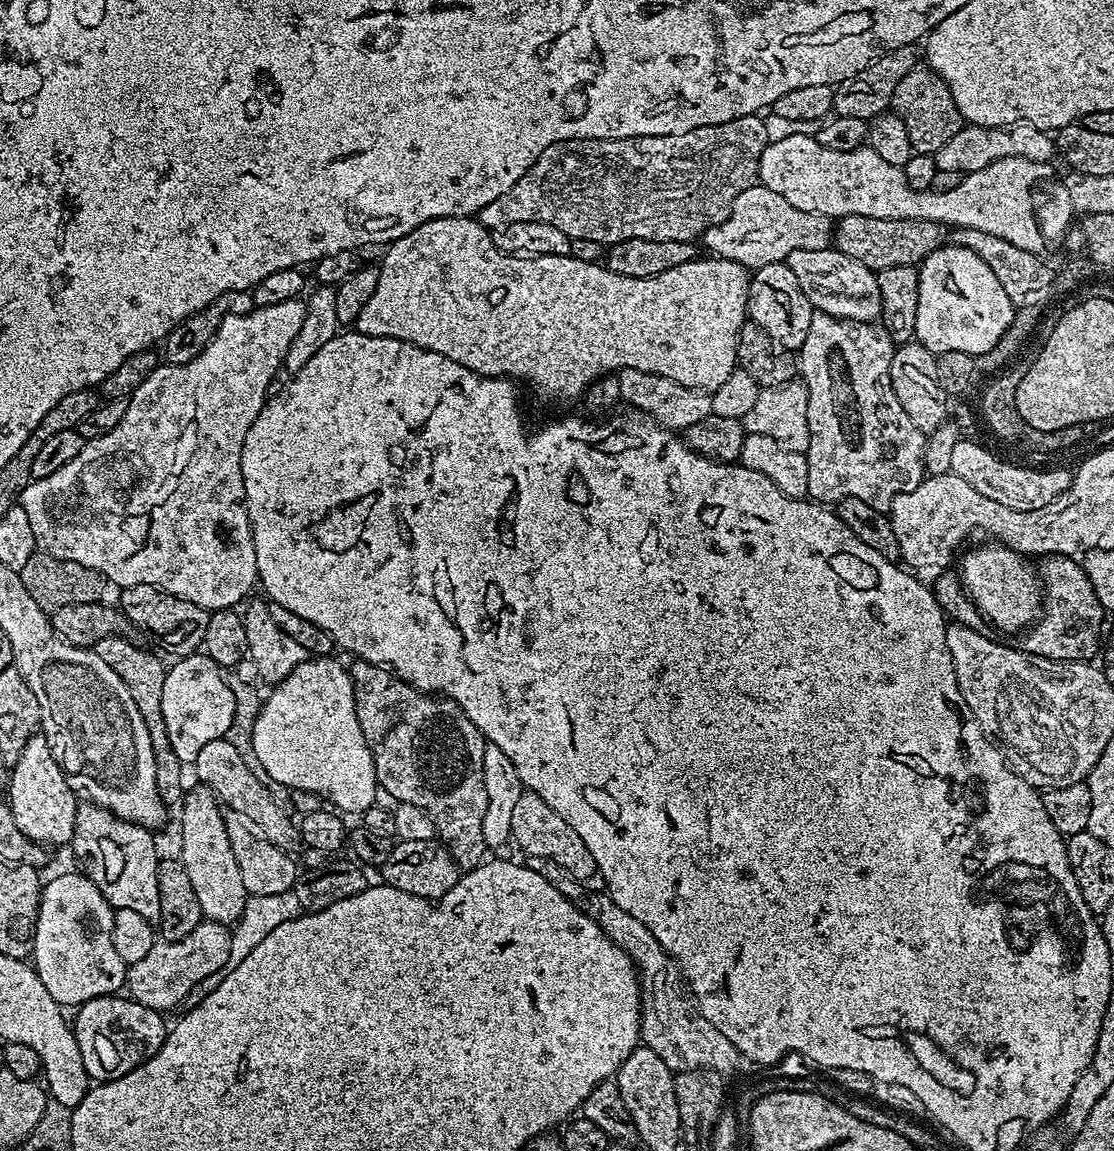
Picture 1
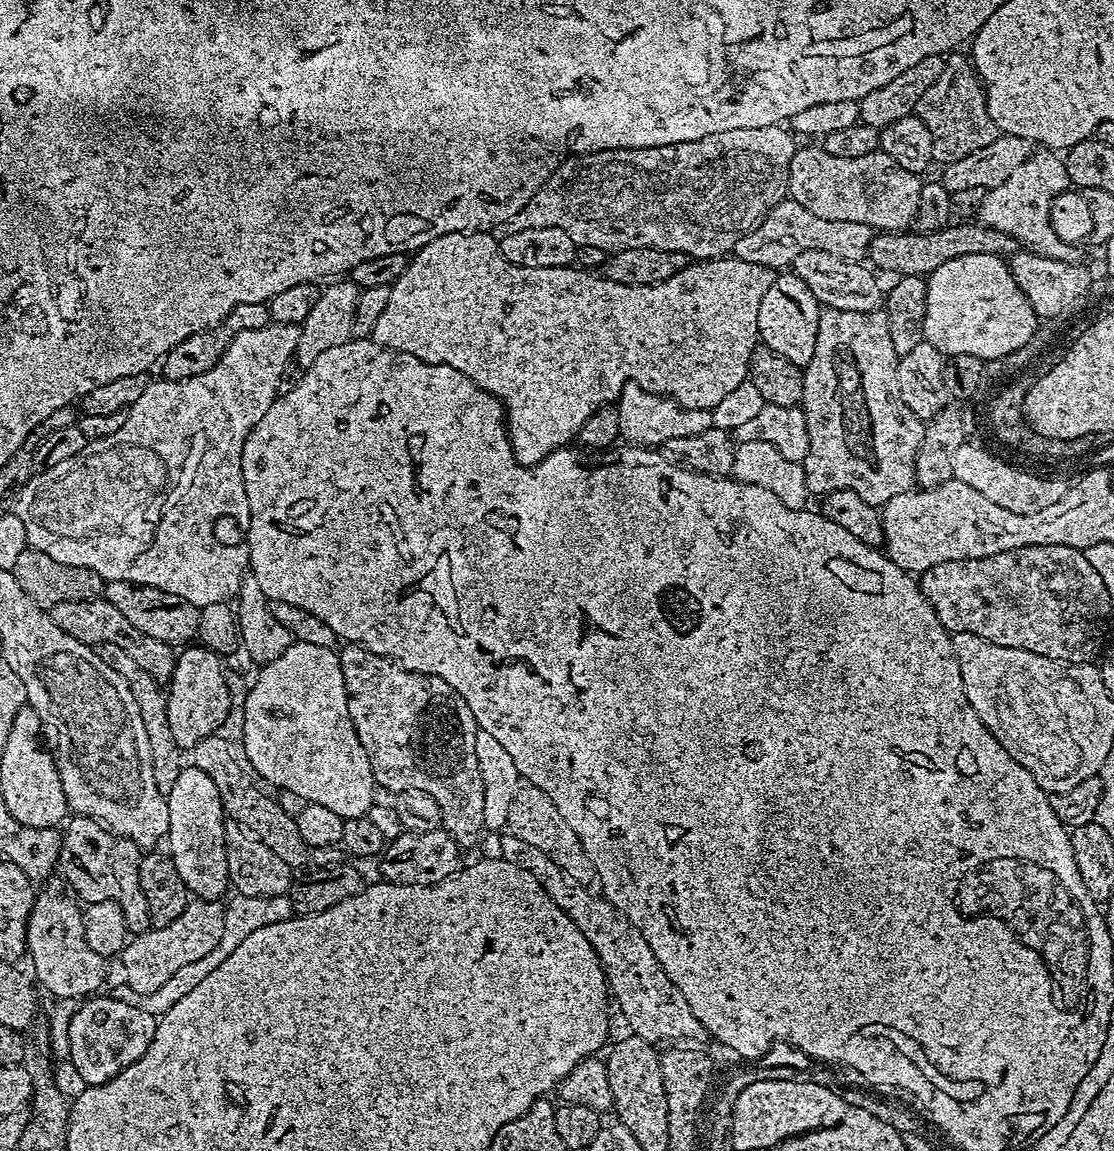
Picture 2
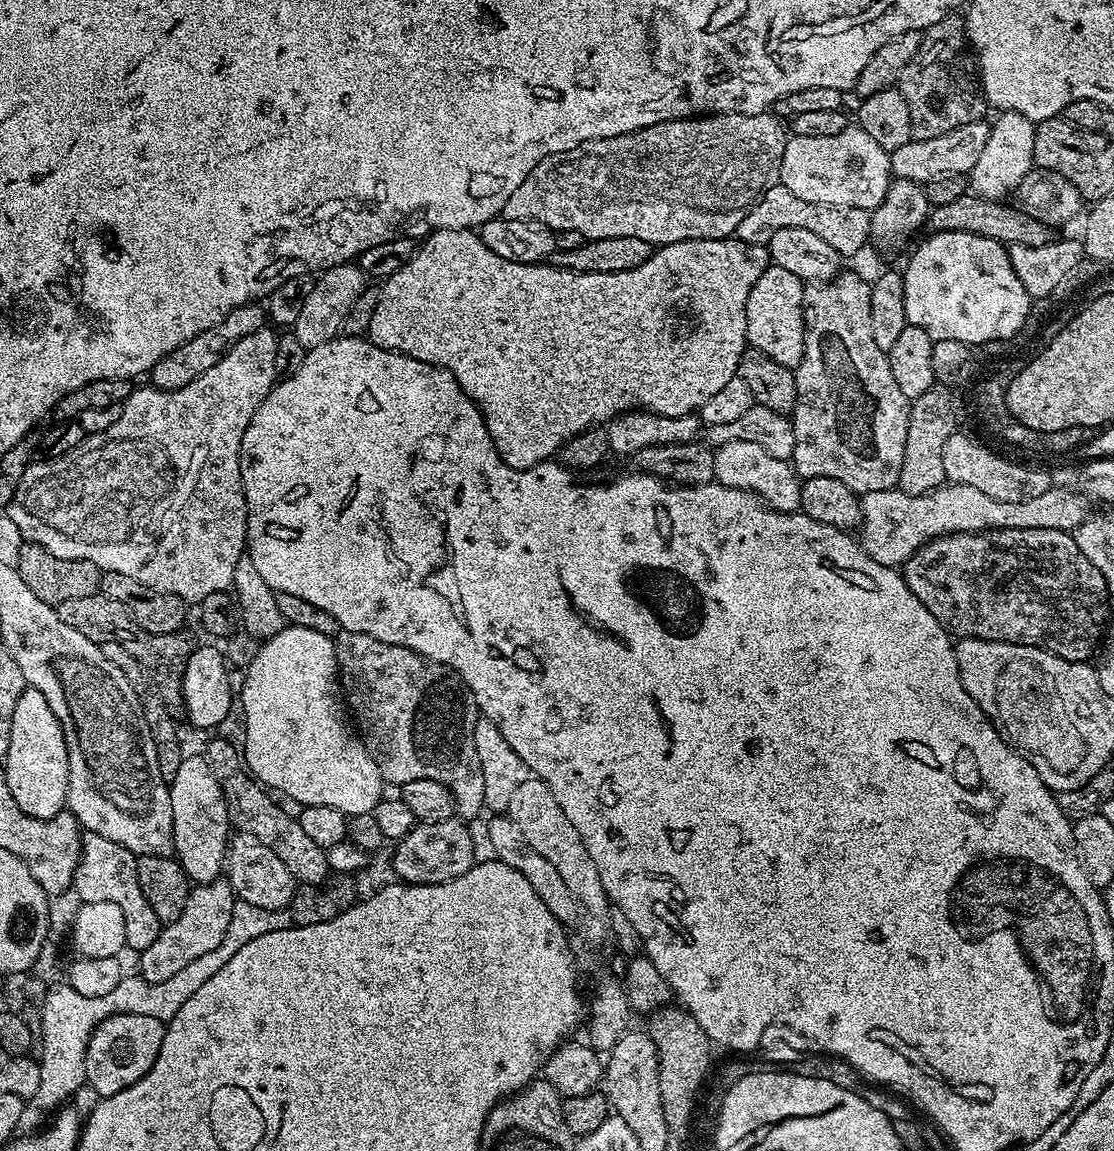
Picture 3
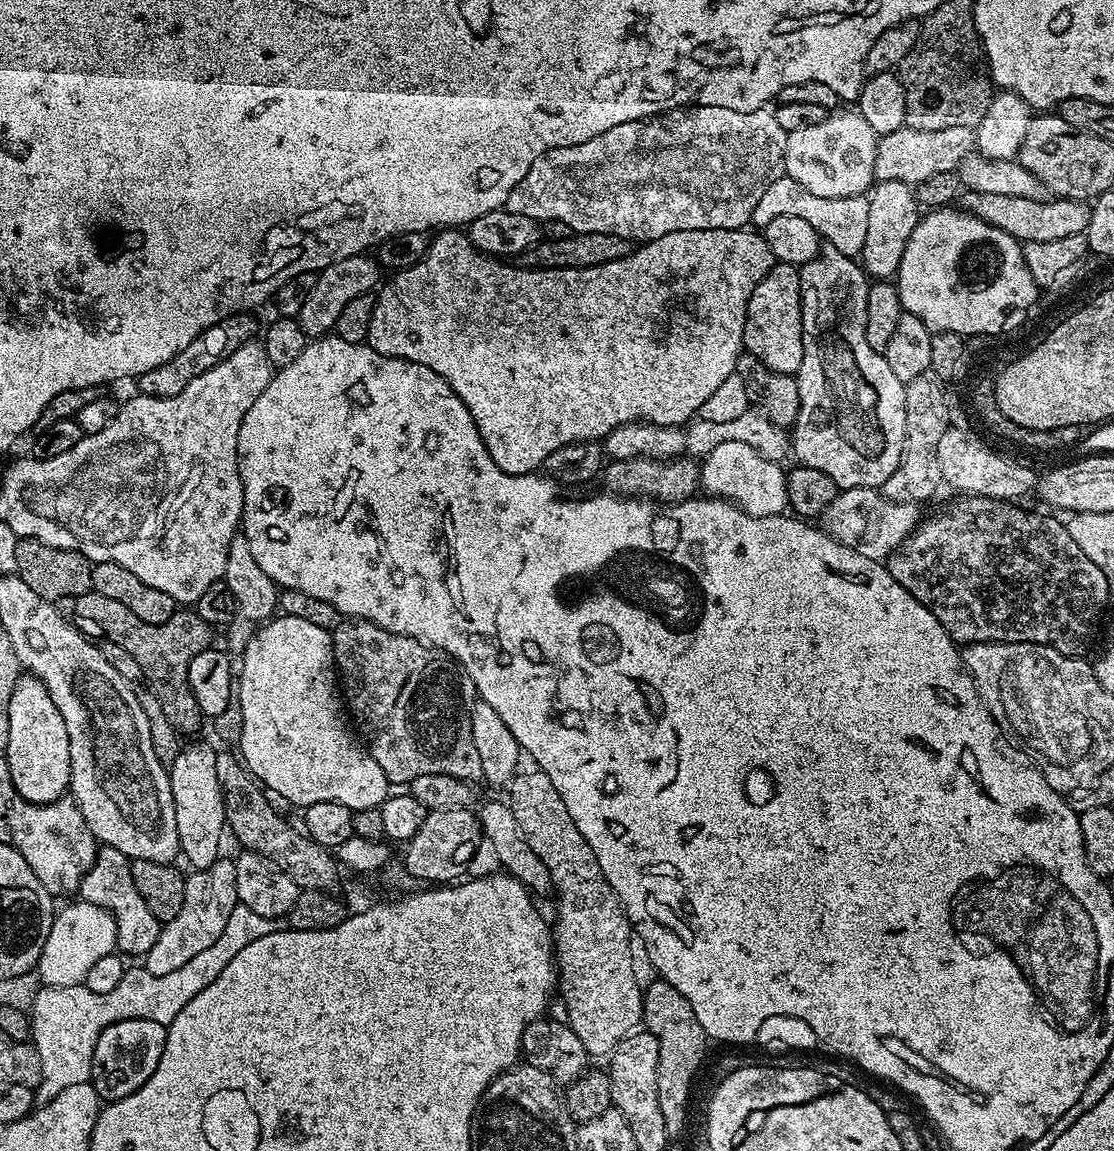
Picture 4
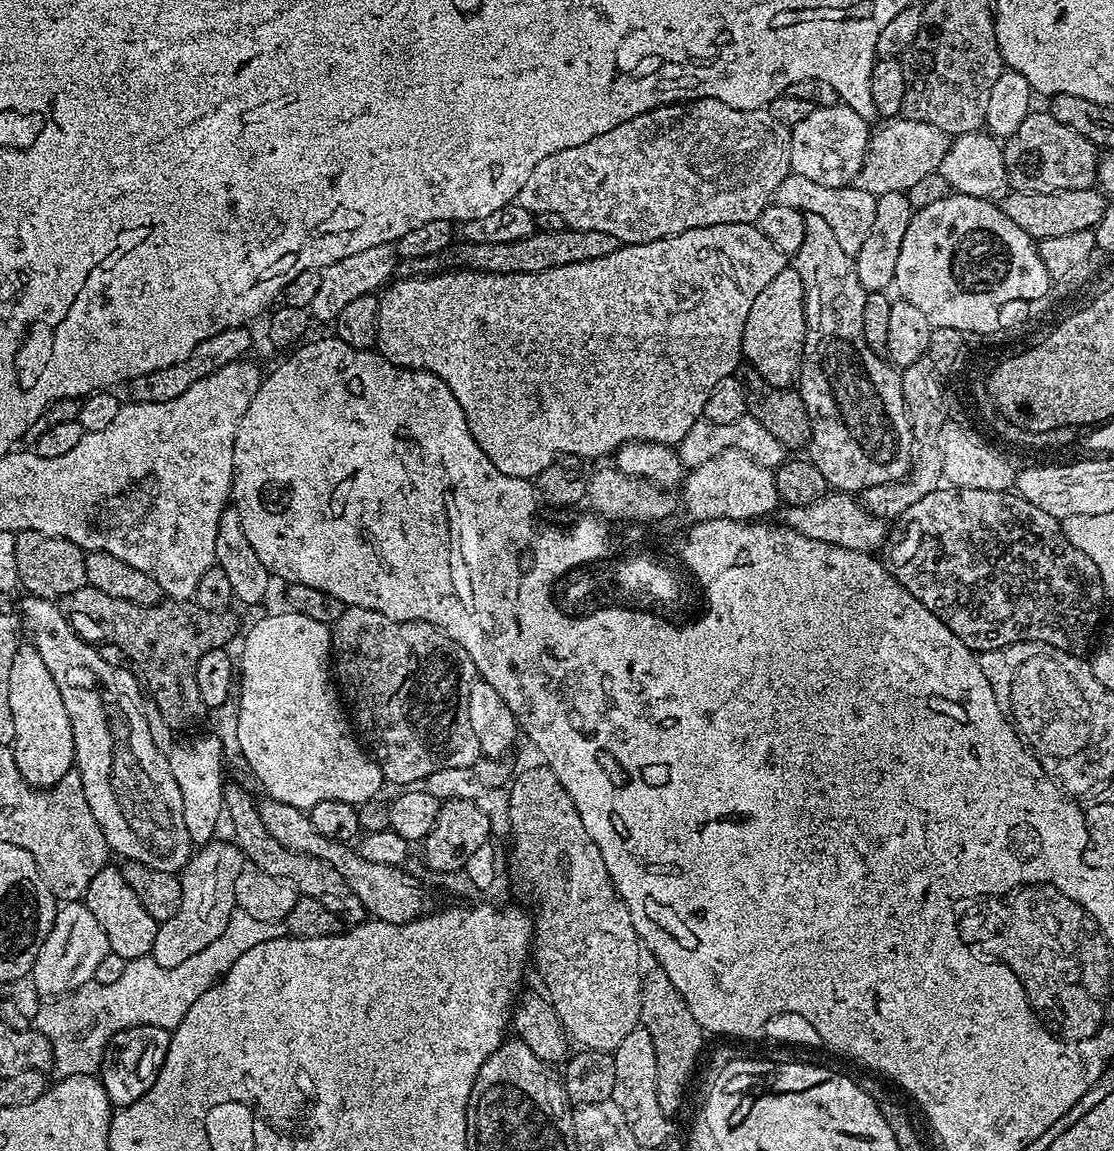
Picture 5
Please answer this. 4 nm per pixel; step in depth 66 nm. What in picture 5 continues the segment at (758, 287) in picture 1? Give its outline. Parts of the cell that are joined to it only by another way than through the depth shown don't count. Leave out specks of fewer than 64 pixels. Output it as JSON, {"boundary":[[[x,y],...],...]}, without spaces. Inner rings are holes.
{"boundary":[[[785,266],[774,277],[774,282],[754,298],[754,306],[750,306],[750,314],[746,314],[740,347],[743,359],[763,380],[770,382],[770,386],[786,388],[795,385],[800,375],[800,363],[804,360],[807,329],[802,278],[796,267]]]}

